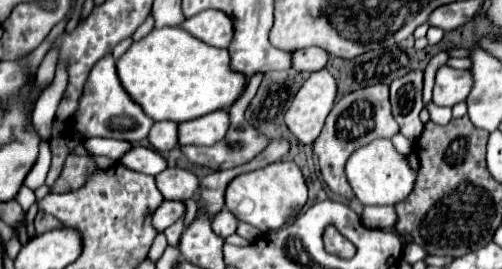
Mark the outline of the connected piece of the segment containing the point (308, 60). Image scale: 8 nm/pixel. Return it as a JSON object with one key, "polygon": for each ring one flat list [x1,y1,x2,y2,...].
{"polygon":[[304,48,292,52,292,68,300,72,316,72,322,70,328,62,328,54,320,48]]}

